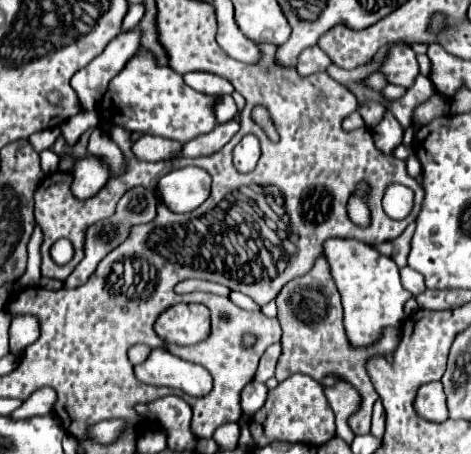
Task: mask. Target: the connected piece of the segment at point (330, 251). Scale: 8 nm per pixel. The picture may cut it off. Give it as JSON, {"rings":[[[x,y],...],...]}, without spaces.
{"rings":[[[338,237],[324,241],[324,257],[342,295],[344,329],[352,347],[370,347],[382,337],[386,327],[402,327],[406,319],[404,303],[412,297],[412,293],[402,287],[398,265],[390,257],[378,253],[362,241]]]}

